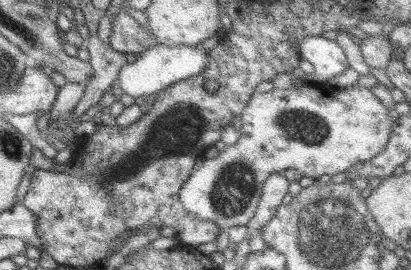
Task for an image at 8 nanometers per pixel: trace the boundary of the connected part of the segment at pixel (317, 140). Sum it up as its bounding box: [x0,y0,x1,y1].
[177,84,393,230]

